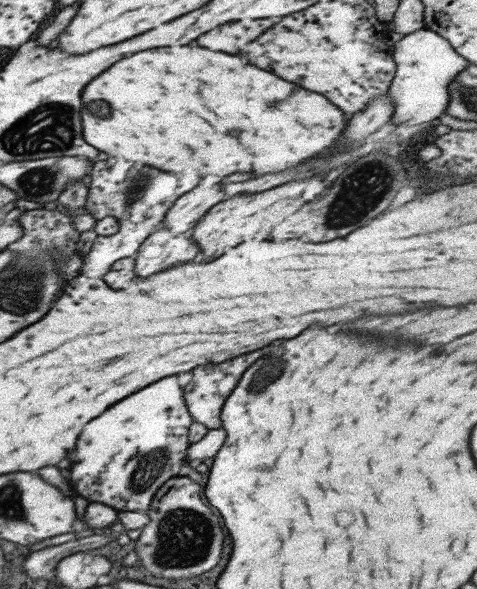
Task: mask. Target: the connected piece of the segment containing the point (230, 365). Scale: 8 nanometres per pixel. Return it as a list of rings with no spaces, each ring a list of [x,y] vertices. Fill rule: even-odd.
[[[256,350],[256,352],[248,352],[244,356],[238,356],[238,358],[232,358],[232,360],[226,360],[222,364],[206,364],[206,366],[196,366],[192,370],[192,382],[184,388],[184,398],[193,416],[193,420],[203,424],[207,429],[213,430],[222,428],[221,412],[226,399],[232,394],[234,388],[242,376],[242,372],[252,364],[256,362],[262,354],[266,354],[266,350]]]

